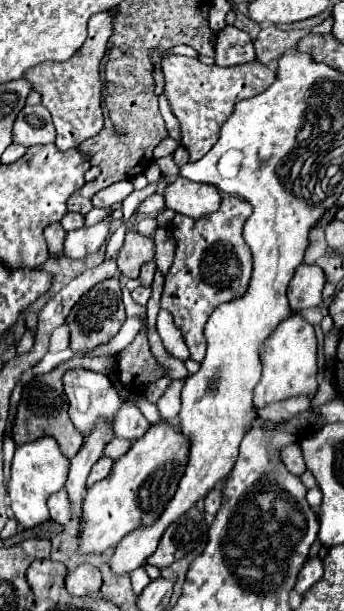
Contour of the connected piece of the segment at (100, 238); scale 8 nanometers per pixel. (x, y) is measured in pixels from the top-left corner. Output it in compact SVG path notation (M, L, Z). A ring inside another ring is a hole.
M112 216L100 220L92 228L78 228L68 232L64 240L64 250L70 250L70 256L88 256L92 252L98 252L110 234L110 224Z

